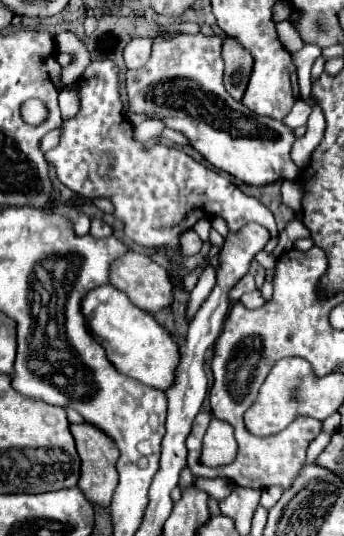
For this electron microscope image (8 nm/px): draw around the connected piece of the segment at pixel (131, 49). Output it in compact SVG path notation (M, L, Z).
M145 37L131 39L125 47L125 65L129 69L143 67L149 59L149 53L151 53L151 39L145 39Z

